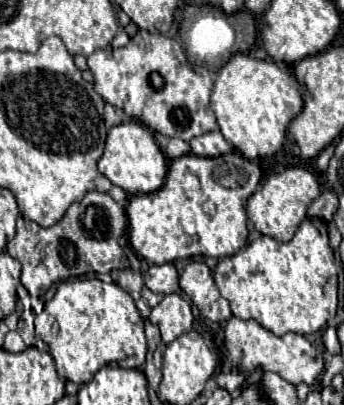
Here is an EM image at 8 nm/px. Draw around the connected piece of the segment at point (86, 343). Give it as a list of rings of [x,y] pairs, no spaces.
[[[99,279],[63,281],[55,297],[36,316],[34,325],[36,336],[49,345],[59,377],[77,385],[89,383],[95,371],[105,365],[139,369],[147,355],[143,319],[131,295],[117,283],[103,283]]]

